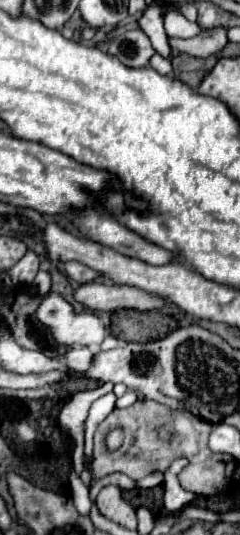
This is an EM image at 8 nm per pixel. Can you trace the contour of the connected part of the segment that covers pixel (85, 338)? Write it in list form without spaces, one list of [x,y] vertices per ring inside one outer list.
[[[58,293],[48,295],[40,303],[38,321],[48,327],[56,343],[68,347],[96,345],[106,337],[106,329],[94,313],[74,313],[74,309]]]

